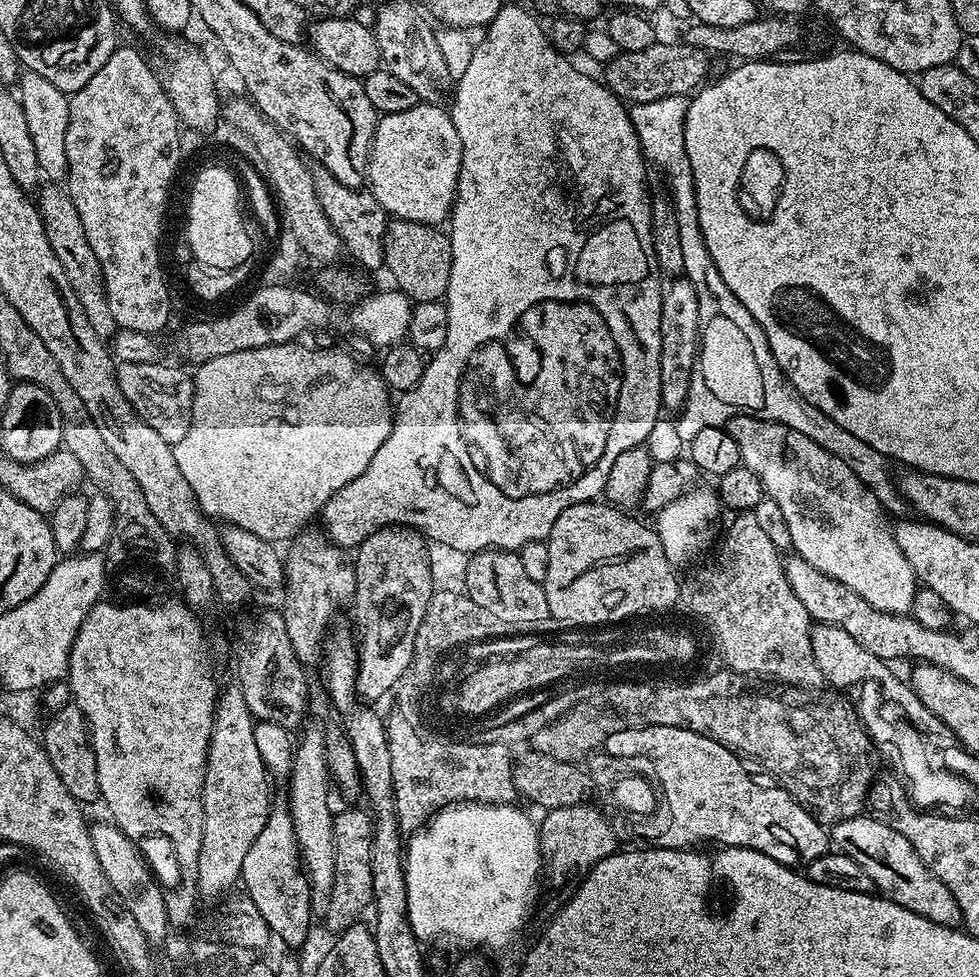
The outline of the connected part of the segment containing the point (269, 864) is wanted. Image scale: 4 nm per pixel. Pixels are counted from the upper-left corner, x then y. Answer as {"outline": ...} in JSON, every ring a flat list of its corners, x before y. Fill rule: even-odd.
{"outline":[[275,803,271,807,264,828,244,858,240,880,245,886,245,893,256,904,258,912,277,939,288,938,292,946,305,942,310,930,310,918,314,916,310,882,299,855,293,818,287,803]]}

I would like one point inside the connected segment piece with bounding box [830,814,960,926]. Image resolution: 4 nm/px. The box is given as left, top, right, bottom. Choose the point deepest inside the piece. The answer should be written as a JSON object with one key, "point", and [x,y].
{"point":[893,865]}

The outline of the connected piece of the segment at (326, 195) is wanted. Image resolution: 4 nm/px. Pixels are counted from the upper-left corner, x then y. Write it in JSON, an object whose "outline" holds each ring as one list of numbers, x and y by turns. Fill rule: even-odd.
{"outline":[[316,166,312,168,314,188,324,213,330,218,330,226,338,234,343,251,348,252,364,268,384,268,384,239,388,233,390,217,378,198,372,196,371,191,342,186,330,170]]}

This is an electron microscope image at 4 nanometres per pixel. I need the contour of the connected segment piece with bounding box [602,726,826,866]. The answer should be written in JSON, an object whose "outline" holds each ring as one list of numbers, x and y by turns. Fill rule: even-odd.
{"outline":[[646,726,645,728,627,728,626,730,618,730,617,733,610,734,606,738,602,745,603,751,607,752,609,756,618,758,618,754,626,754,626,752,638,752,640,748,646,752,646,754,652,754,656,766,658,766,658,774,660,777,657,779,658,783,658,803,651,815,643,821,644,824,644,836,649,845,657,848,682,848,685,850,691,849,699,840,713,840,716,846,731,846,733,848,749,848,750,850,758,850,762,854,766,854,770,858,774,858,774,862,779,864,787,864,789,866,799,865,801,862,807,862,823,856,826,851,826,828,821,824,819,820,812,817,801,804,795,802,789,803,789,808,784,808,784,804,778,797,772,796,768,800,768,792,760,784,755,784,752,781,752,776,743,768,745,765,741,763,735,752,731,752,726,746,722,746,718,742,714,742,710,738,706,738,702,734,697,732,691,732,690,730,682,730,681,728,675,728,674,726],[748,804,755,804,753,810,748,811]]}

